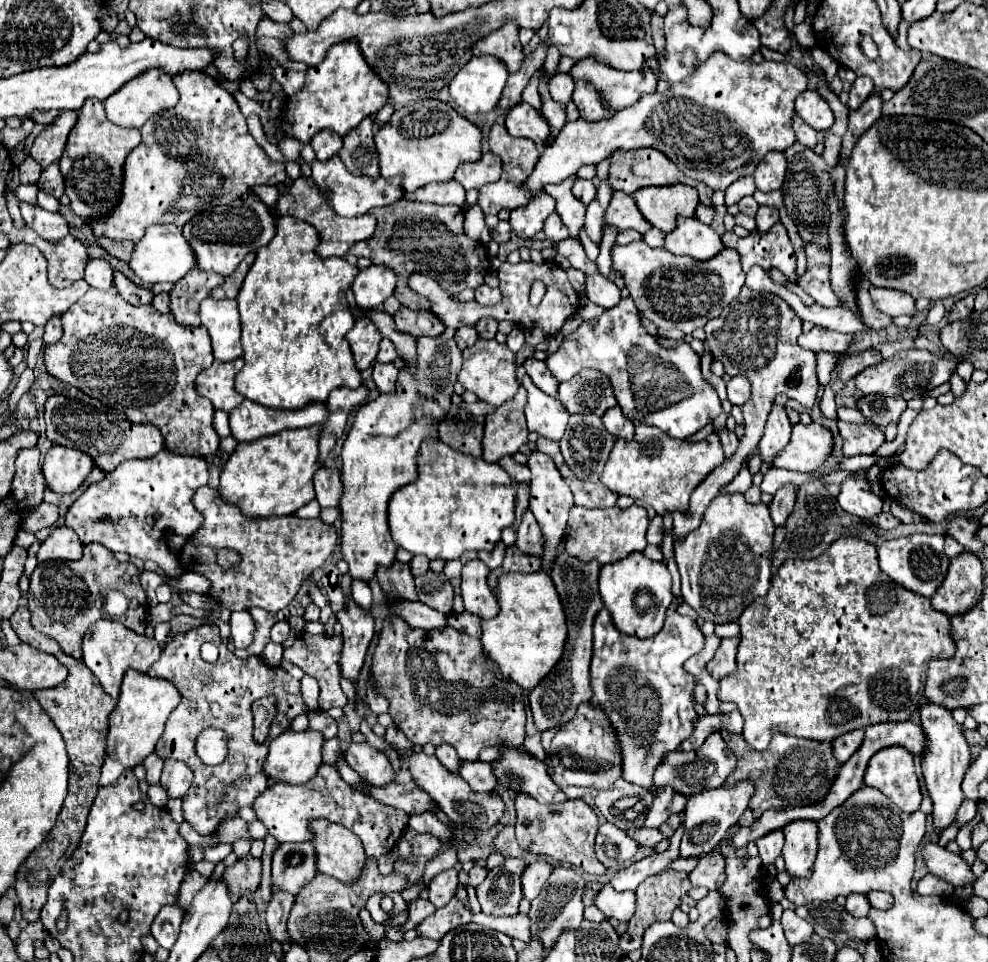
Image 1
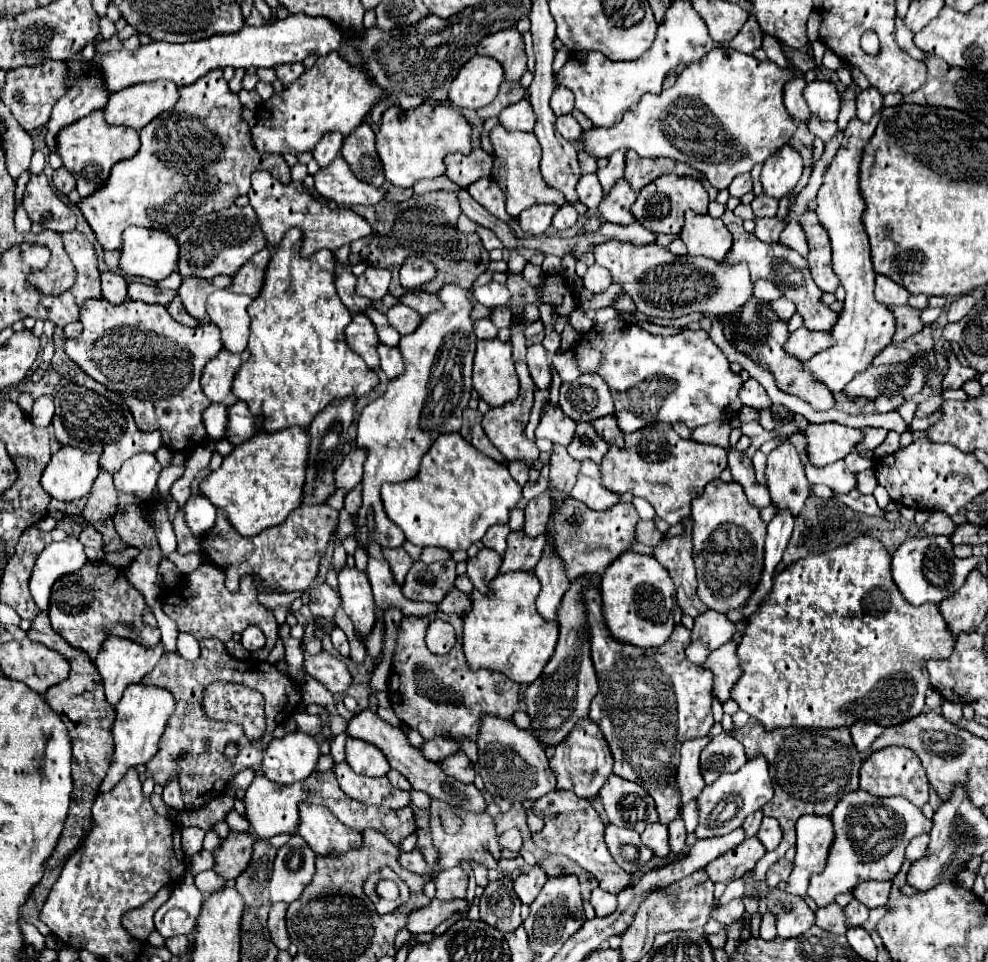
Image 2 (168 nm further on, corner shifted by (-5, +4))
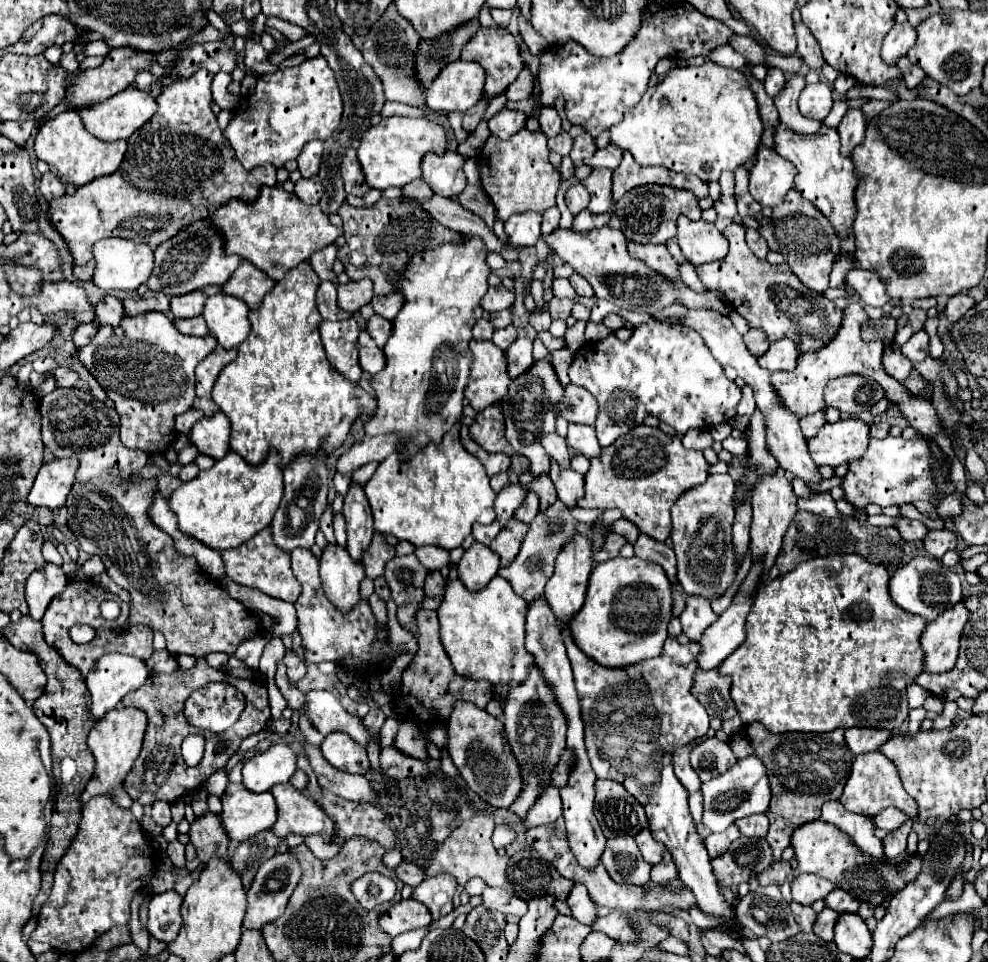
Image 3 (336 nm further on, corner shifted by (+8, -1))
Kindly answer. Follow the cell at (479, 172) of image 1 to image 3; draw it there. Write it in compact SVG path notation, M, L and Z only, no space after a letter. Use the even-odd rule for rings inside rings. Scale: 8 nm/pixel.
M446 151L444 155L426 153L422 159L422 179L430 189L442 197L454 197L464 191L464 157L456 151Z

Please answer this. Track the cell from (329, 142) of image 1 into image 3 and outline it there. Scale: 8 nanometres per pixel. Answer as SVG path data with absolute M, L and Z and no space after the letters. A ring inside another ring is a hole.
M312 141L304 145L304 151L298 157L298 171L302 173L302 177L312 177L318 173L322 159L322 145L324 145L322 141Z

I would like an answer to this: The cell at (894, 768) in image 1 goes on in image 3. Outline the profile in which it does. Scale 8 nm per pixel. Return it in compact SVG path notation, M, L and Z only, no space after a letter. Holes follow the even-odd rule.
M870 751L870 753L856 757L856 761L852 765L852 773L846 781L844 793L840 795L838 801L844 805L844 809L866 815L866 817L874 817L886 807L896 807L896 809L904 811L910 819L918 817L916 801L904 791L900 775L896 771L896 765L886 755L882 755L880 751Z

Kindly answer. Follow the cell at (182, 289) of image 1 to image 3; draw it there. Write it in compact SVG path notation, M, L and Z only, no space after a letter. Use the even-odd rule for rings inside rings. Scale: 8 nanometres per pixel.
M206 287L200 291L192 291L190 295L180 295L180 297L172 297L170 299L170 311L174 315L174 319L188 319L188 317L196 317L202 313L204 309L204 301L214 295L220 293L220 287Z

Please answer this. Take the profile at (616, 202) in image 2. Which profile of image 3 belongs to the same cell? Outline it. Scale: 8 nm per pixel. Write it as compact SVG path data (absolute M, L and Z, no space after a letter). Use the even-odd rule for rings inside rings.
M592 169L592 173L580 181L588 193L590 193L590 205L588 209L592 213L606 213L612 211L612 171L610 169Z

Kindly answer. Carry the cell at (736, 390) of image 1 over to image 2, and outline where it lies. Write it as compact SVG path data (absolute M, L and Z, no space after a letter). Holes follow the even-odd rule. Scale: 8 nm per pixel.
M749 378L743 382L743 388L741 388L741 394L739 394L741 402L745 406L753 406L757 410L763 410L763 408L771 408L771 400L767 398L767 392L765 388L755 380L755 378Z

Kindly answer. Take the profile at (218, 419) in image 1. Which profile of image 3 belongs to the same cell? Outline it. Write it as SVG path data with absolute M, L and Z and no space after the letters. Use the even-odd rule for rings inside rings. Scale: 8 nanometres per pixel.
M196 409L186 411L184 415L176 415L176 419L174 419L174 423L176 423L176 431L188 435L190 429L192 429L192 425L194 425L196 421L200 421L202 417L204 417L204 415L202 415L200 411L196 411Z

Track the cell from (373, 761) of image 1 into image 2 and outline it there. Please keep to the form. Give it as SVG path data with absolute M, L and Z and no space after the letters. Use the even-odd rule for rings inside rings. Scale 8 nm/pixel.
M347 738L345 752L347 752L347 764L357 774L375 778L375 776L385 776L391 770L385 754L381 754L377 746L369 746L367 742L361 742L359 738Z

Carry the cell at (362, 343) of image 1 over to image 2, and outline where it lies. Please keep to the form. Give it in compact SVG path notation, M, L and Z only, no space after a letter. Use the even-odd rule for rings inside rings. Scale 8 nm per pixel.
M355 314L351 324L345 328L347 344L353 352L357 352L369 368L379 366L379 356L377 356L377 330L373 330L373 322L365 318L365 314Z

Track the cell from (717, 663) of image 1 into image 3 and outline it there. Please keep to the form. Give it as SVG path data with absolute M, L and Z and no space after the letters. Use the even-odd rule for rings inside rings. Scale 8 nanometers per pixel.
M696 669L692 695L706 707L710 717L718 717L720 721L732 719L738 713L730 697L730 679L720 675L718 669Z

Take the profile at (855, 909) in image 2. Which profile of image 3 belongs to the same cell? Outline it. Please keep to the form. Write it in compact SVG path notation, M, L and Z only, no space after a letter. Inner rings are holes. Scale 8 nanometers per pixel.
M824 907L820 913L818 913L818 919L816 919L816 927L814 927L814 933L824 939L824 941L830 941L832 935L834 935L834 923L838 919L838 913Z

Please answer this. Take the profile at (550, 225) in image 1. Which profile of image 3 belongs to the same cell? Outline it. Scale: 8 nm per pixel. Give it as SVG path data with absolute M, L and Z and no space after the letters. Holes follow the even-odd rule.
M552 207L552 209L544 211L544 219L542 219L542 233L544 233L544 235L552 233L552 231L558 227L558 223L560 223L560 211L558 211L558 207Z

